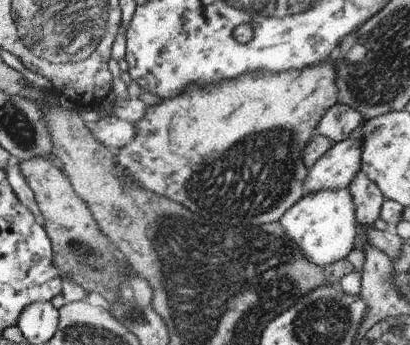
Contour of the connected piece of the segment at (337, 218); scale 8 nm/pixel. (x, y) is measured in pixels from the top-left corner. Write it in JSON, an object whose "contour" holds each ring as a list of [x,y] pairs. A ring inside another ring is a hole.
{"contour":[[[348,187],[344,189],[320,189],[316,193],[304,193],[304,195],[292,207],[289,207],[282,217],[279,219],[280,227],[292,242],[296,243],[296,247],[300,249],[300,253],[304,255],[306,261],[314,263],[314,265],[330,265],[334,261],[344,259],[354,246],[356,239],[356,217],[354,217],[355,207],[352,203],[352,195],[348,191]]]}

